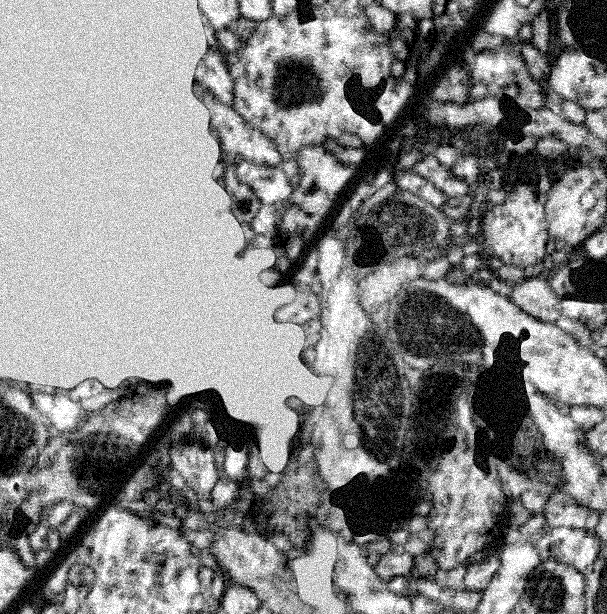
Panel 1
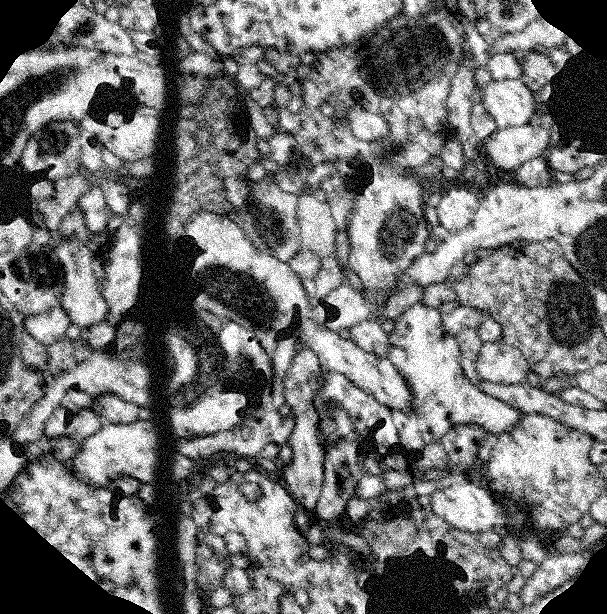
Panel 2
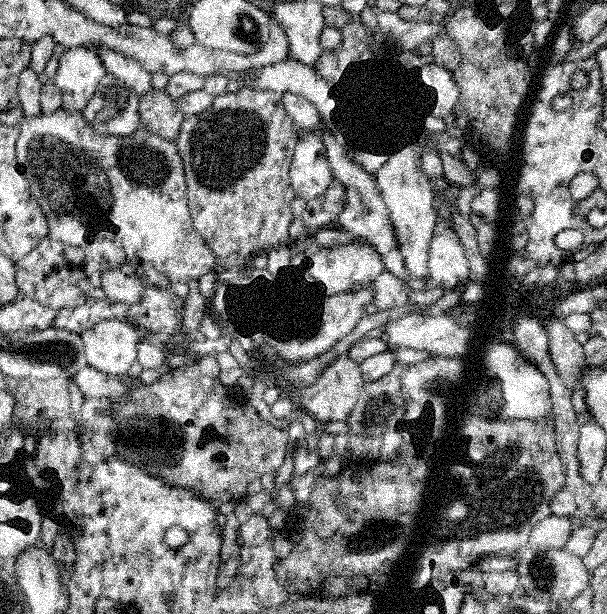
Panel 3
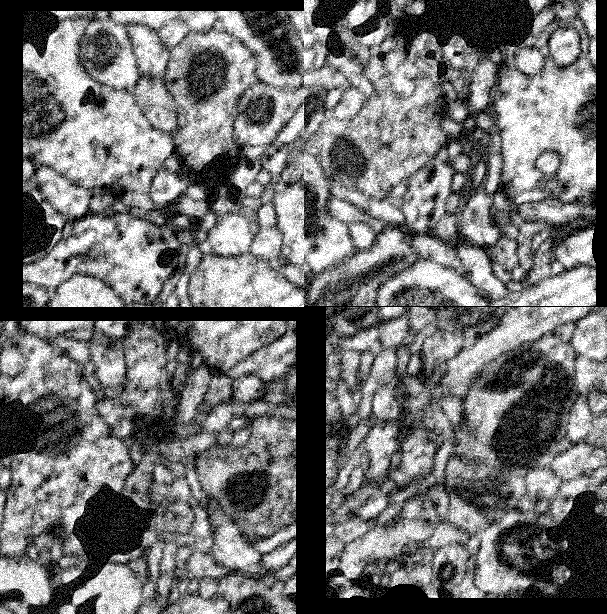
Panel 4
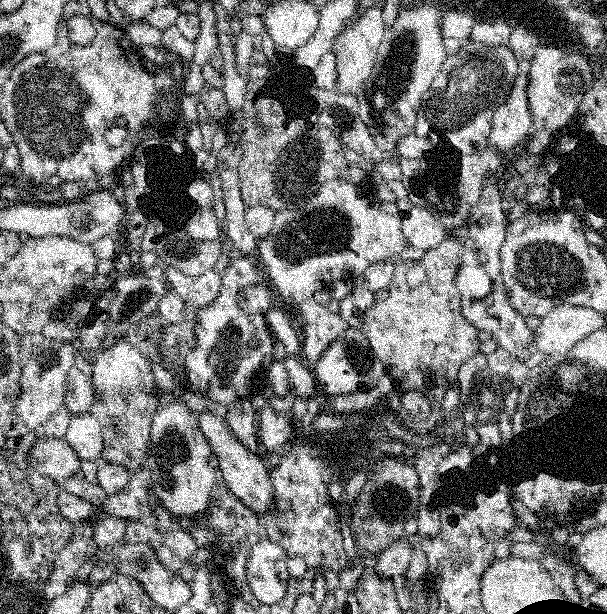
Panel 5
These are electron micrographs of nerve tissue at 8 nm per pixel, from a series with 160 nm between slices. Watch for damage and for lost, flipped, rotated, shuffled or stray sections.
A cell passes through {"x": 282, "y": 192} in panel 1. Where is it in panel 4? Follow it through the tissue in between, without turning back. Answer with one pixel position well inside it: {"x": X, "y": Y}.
{"x": 264, "y": 111}

